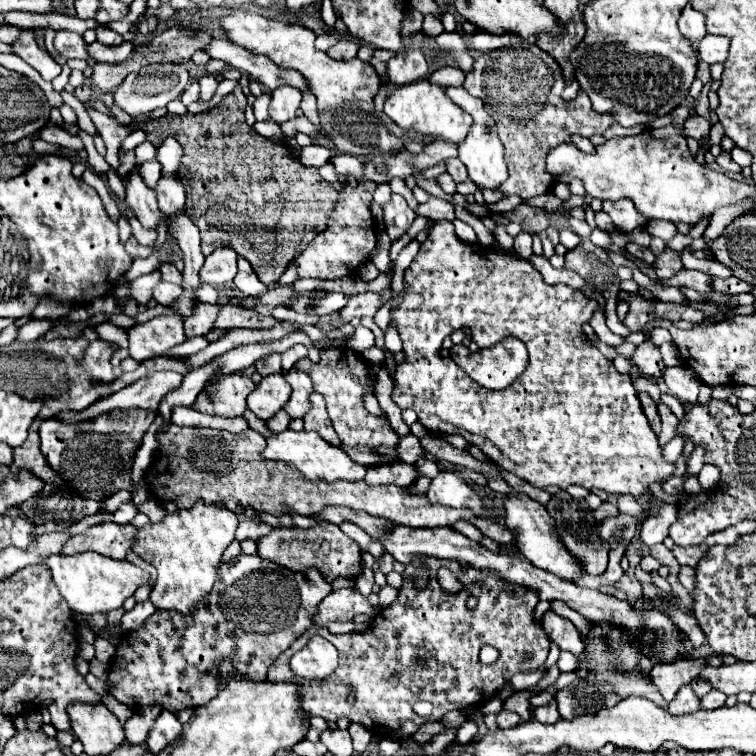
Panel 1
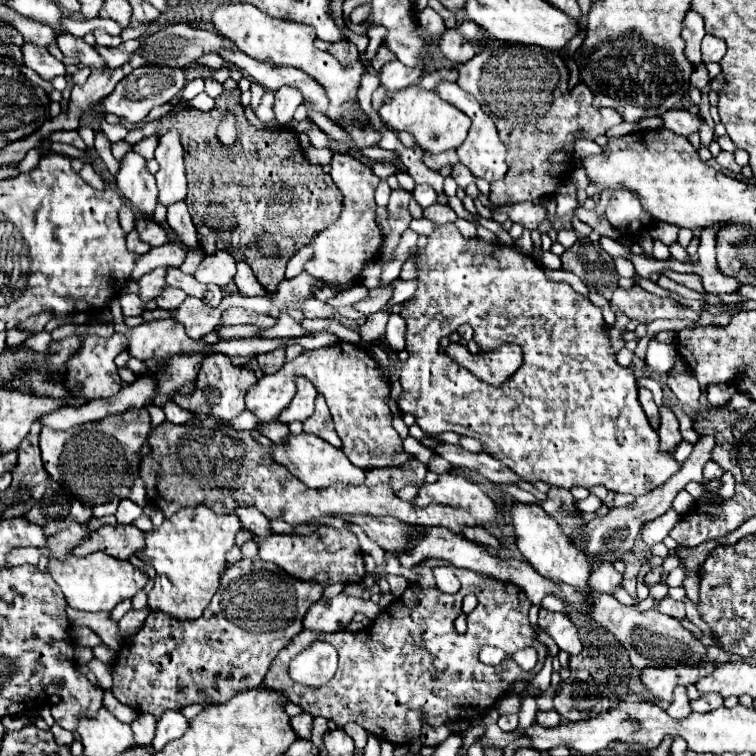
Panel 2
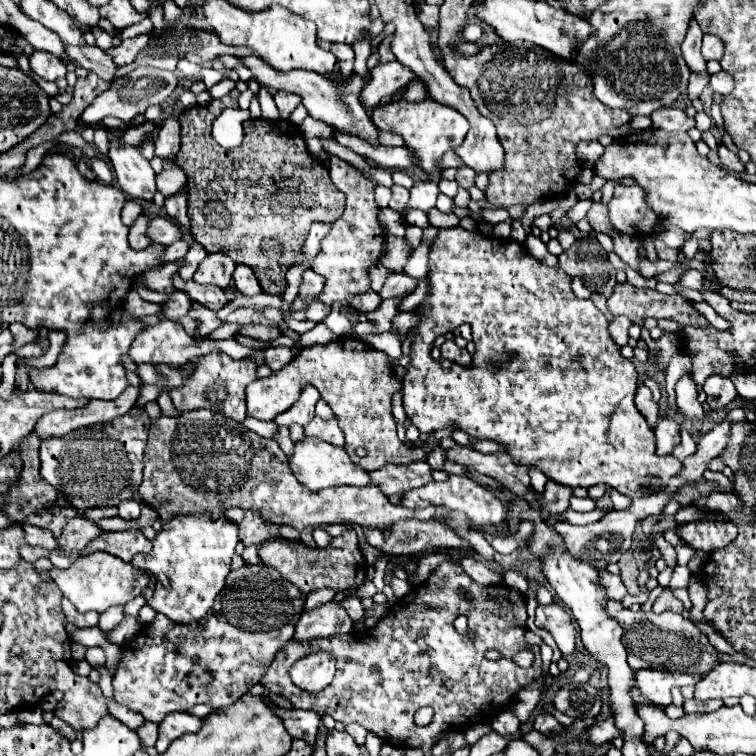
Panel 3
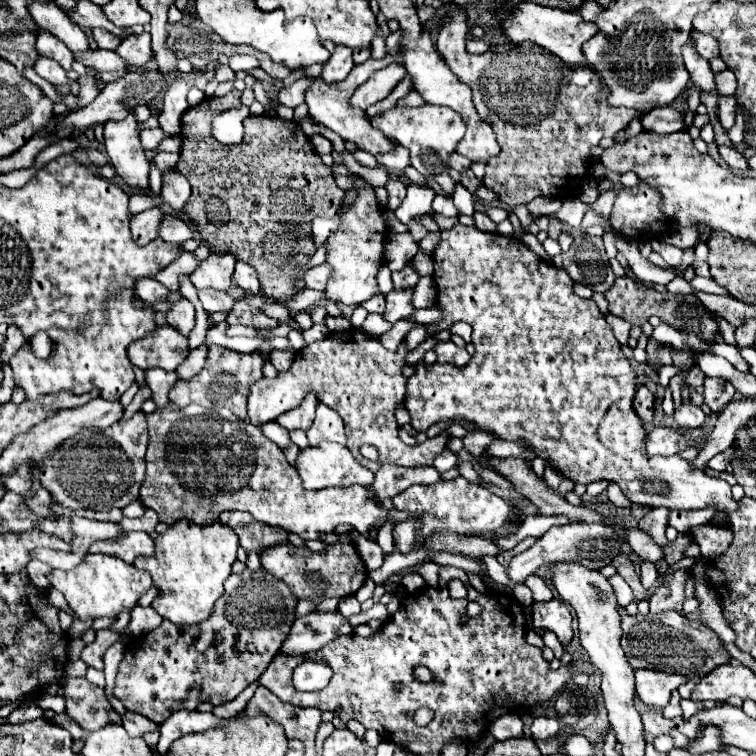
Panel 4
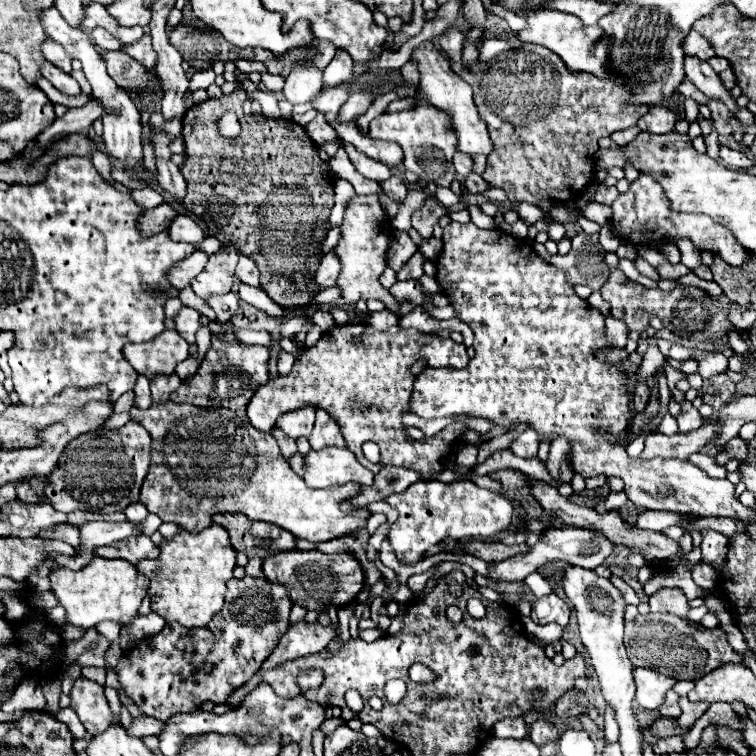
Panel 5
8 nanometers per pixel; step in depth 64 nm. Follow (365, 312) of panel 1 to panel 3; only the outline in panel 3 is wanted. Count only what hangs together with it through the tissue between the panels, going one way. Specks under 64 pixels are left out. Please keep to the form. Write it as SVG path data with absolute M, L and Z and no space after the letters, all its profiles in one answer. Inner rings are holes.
M396 272L396 274L390 274L388 276L384 288L378 294L386 300L386 298L392 298L392 296L410 294L414 288L416 288L416 278L404 274L404 272Z

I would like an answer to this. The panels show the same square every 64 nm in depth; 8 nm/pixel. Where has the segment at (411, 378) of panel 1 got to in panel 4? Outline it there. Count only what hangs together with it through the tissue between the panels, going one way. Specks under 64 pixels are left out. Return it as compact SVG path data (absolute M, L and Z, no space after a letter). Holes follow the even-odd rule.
M454 224L454 228L442 230L432 260L432 278L438 286L436 304L442 308L444 316L440 322L426 326L426 330L434 334L450 328L456 320L468 322L474 332L476 354L462 368L454 364L416 364L416 374L408 378L408 396L404 400L416 430L426 432L428 426L436 422L466 418L480 430L490 430L502 440L524 438L536 456L550 460L554 468L574 482L590 484L594 480L608 480L620 484L624 496L638 506L664 506L668 510L712 508L724 514L738 510L738 502L732 498L732 488L726 480L708 476L680 456L644 456L646 432L642 420L632 408L636 374L628 358L622 354L604 314L594 300L584 300L574 294L574 282L564 268L540 260L518 238L482 232L476 226L464 224Z

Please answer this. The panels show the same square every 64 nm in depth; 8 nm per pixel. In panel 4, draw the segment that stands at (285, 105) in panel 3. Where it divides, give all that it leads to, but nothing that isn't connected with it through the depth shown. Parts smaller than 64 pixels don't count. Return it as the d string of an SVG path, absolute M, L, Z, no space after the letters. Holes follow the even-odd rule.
M304 76L304 78L296 80L294 84L282 88L278 94L278 102L286 104L290 108L296 108L298 104L304 102L304 96L306 96L308 88L312 88L312 86L314 86L314 80L310 80L310 76Z

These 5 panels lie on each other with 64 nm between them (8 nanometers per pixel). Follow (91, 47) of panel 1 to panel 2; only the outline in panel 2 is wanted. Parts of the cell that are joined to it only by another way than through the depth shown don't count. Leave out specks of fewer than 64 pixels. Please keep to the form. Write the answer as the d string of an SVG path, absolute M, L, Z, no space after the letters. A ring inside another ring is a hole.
M128 40L116 48L102 48L102 46L98 46L98 48L100 48L100 56L104 56L104 60L108 60L110 68L120 68L130 60L130 56L140 48L140 44L142 44L142 40Z

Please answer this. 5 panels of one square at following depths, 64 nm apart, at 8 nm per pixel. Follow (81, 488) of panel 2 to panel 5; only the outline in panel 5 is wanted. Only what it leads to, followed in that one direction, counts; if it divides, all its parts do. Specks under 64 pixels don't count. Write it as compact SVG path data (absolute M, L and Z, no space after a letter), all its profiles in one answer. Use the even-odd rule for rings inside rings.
M128 422L120 430L100 430L86 432L72 440L54 470L48 476L50 486L46 488L46 498L60 512L98 512L112 514L122 512L128 504L134 504L140 494L140 486L150 466L150 434L144 426ZM66 476L80 476L80 482L66 486Z

